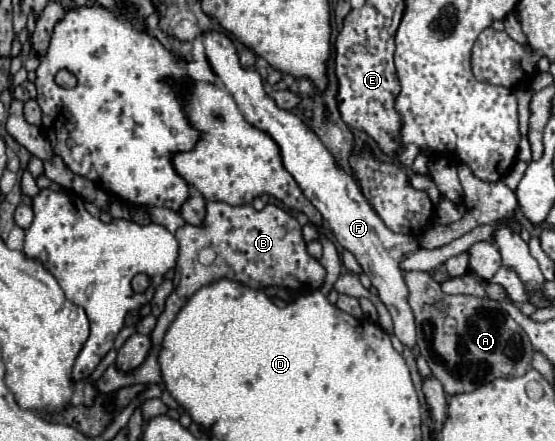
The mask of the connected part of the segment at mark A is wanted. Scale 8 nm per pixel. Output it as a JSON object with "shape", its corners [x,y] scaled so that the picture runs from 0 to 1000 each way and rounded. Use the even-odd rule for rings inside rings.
{"shape":[[[732,617],[728,639],[735,649],[735,689],[750,721],[757,803],[768,812],[778,848],[796,866],[807,898],[818,889],[850,889],[897,853],[926,857],[955,839],[955,807],[962,789],[955,785],[948,753],[941,753],[941,744],[901,698],[897,680],[879,671],[807,671],[771,617]],[[807,717],[822,721],[829,739],[829,753],[818,762],[807,762],[796,748],[800,721]]]}

